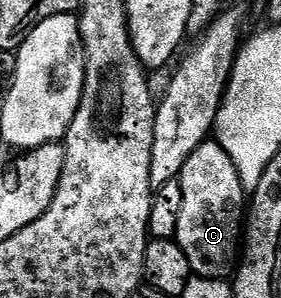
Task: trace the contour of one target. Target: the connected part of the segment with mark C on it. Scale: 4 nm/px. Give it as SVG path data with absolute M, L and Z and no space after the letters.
M205 141L190 153L190 161L182 165L179 180L182 185L182 213L178 217L176 243L182 253L186 253L193 276L227 280L237 270L242 255L242 236L246 231L246 192L238 177L238 169L234 169L230 153L226 153L220 143Z

